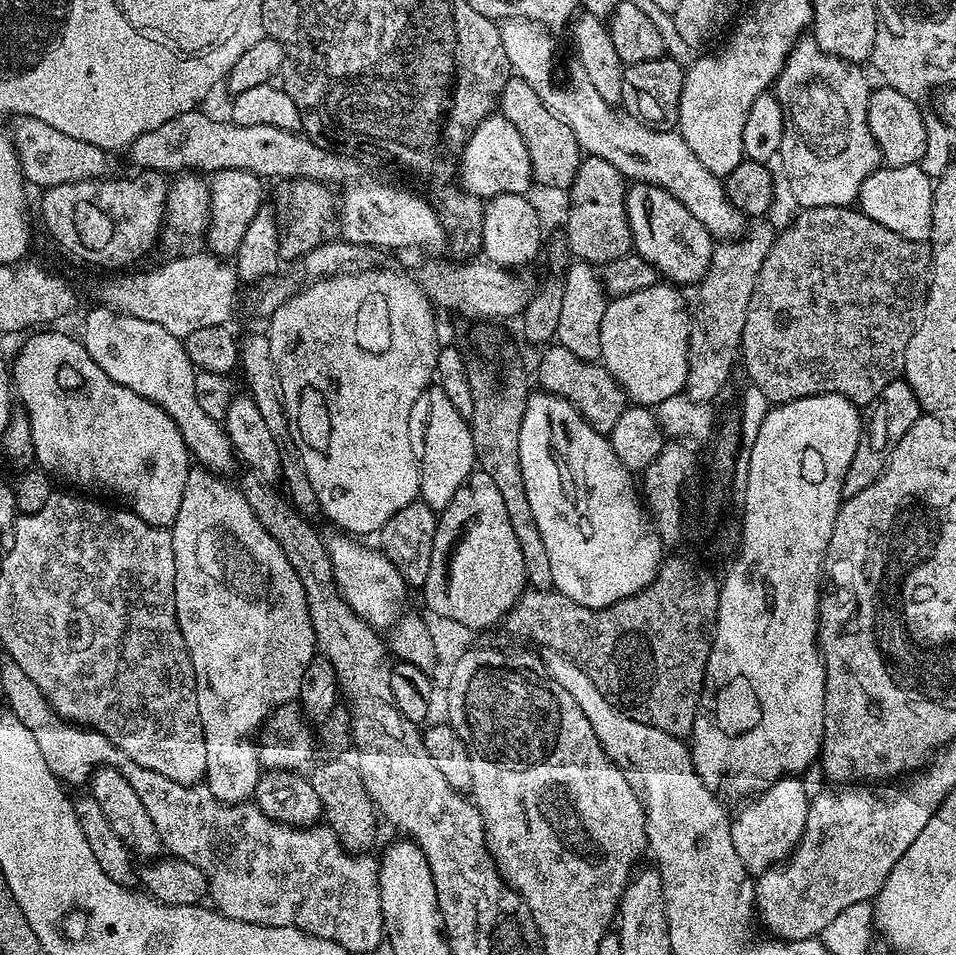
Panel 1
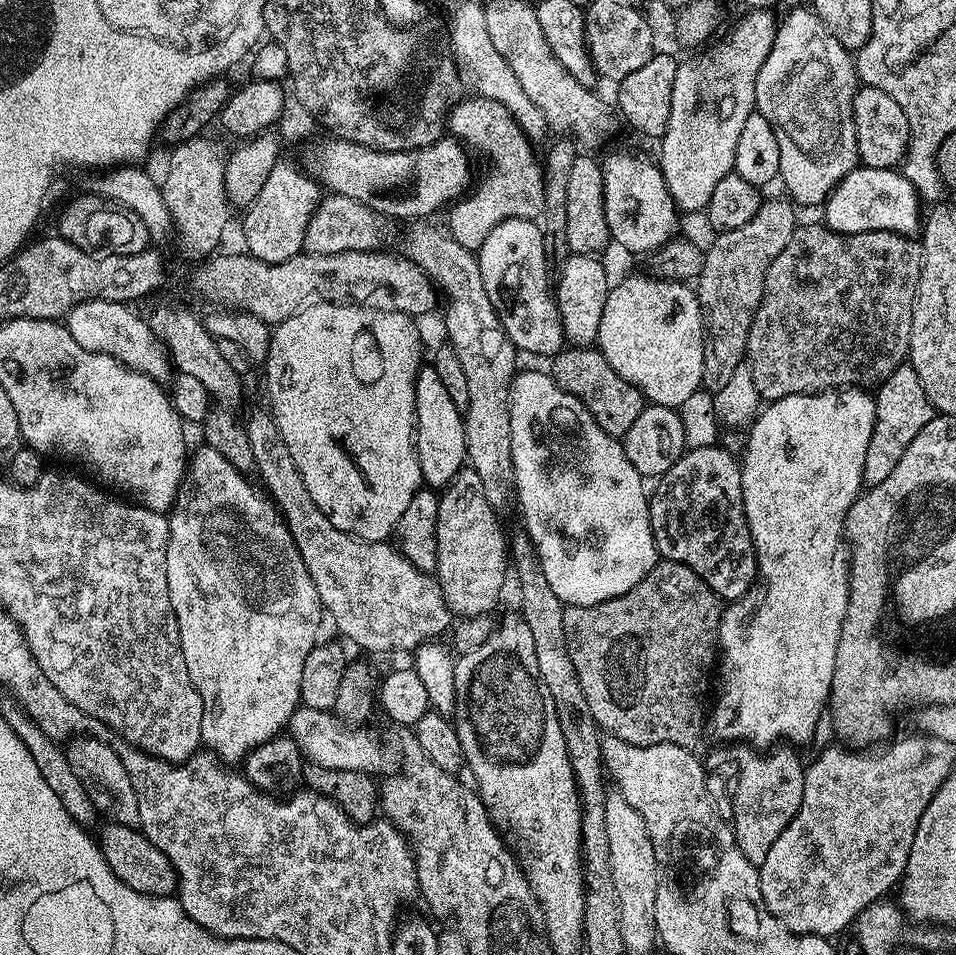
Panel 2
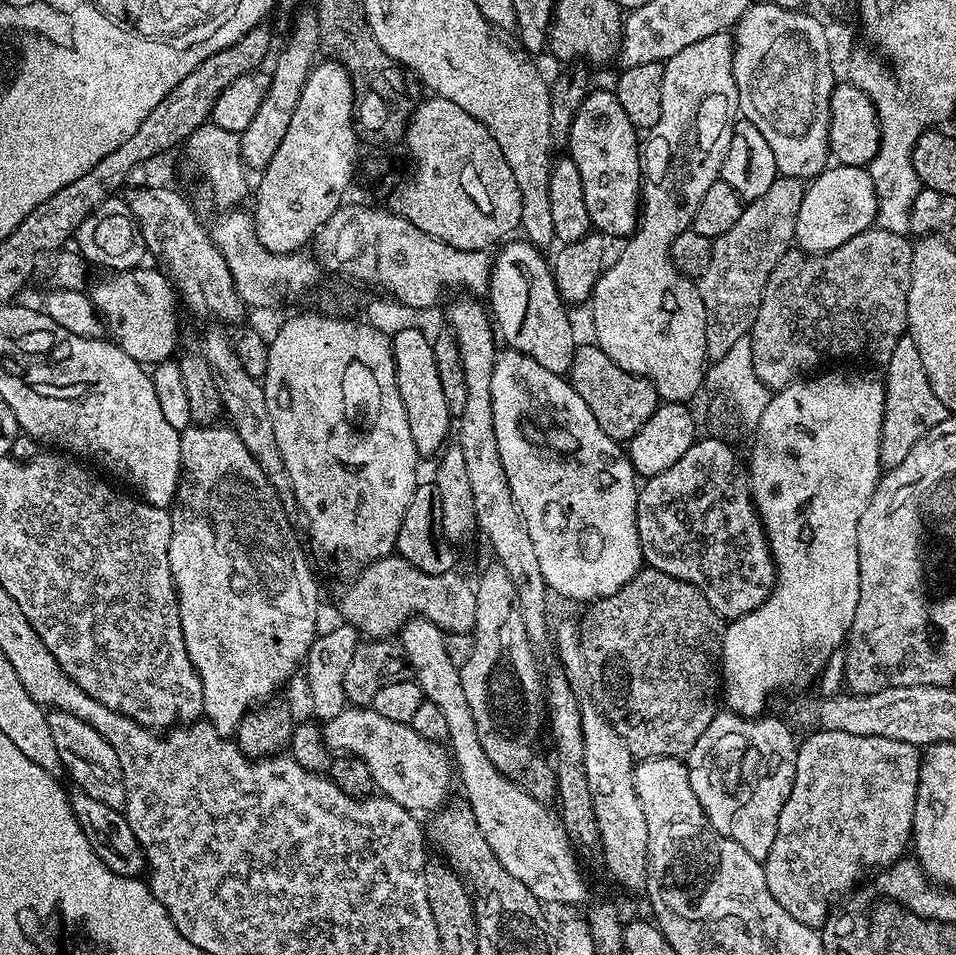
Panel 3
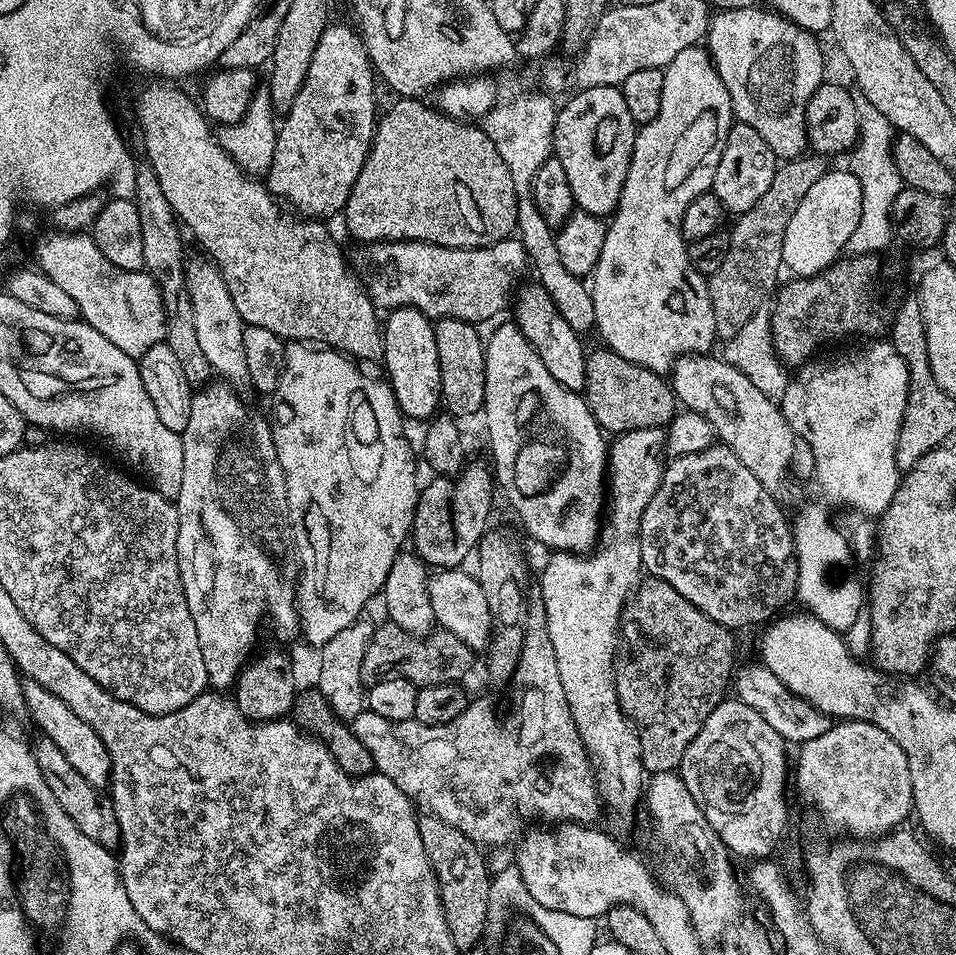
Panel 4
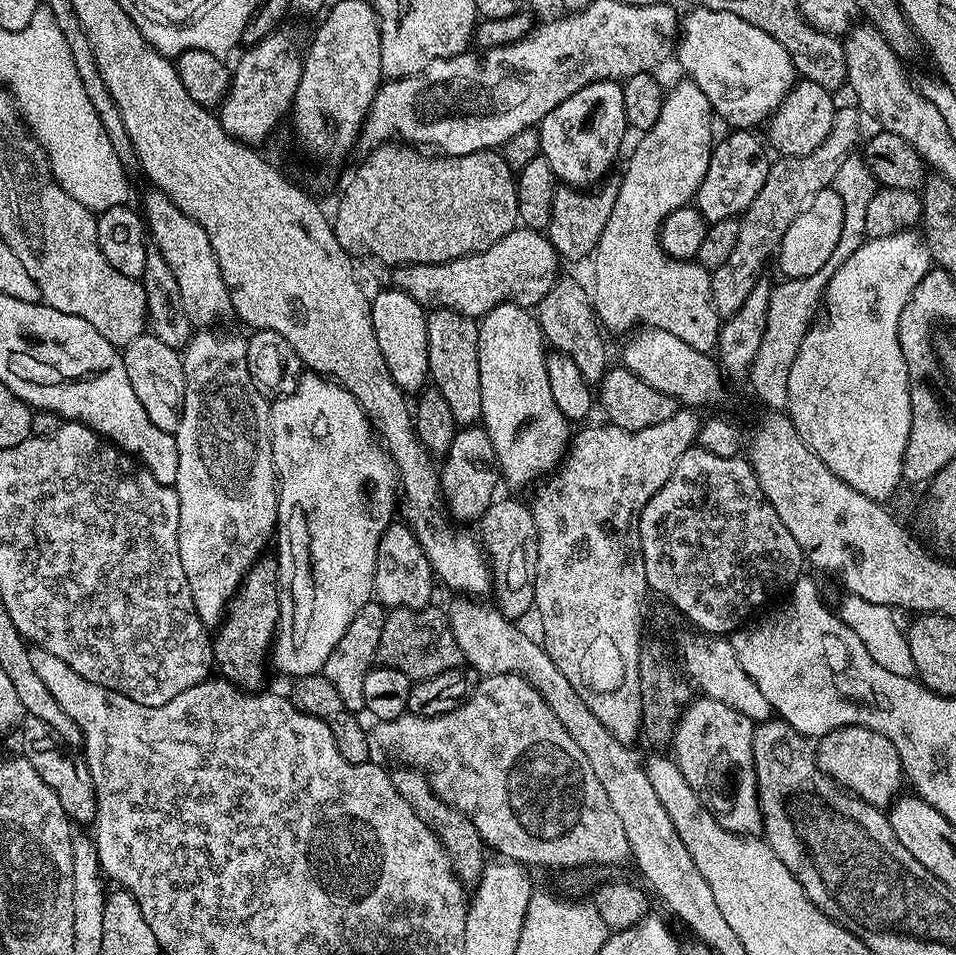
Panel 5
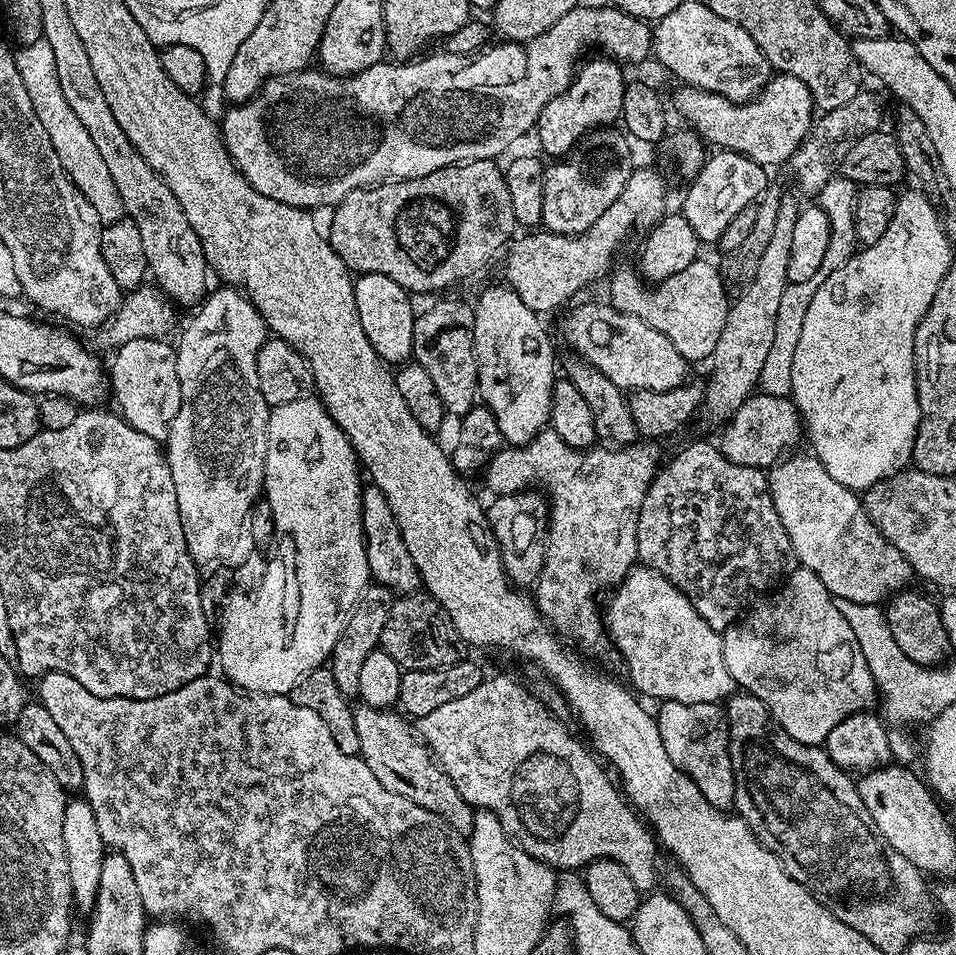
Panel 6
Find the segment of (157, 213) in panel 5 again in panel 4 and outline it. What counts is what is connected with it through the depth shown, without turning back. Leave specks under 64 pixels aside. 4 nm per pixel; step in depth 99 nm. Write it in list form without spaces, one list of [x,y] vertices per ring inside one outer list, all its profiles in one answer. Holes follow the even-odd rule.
[[[200,256],[194,257],[193,260],[191,257],[184,266],[190,290],[190,306],[194,308],[194,331],[198,343],[202,346],[202,354],[206,354],[206,362],[210,362],[213,373],[223,383],[240,390],[240,387],[248,384],[246,350],[242,347],[245,322],[234,307],[234,298],[230,298],[230,290],[222,278],[220,269],[211,259]]]

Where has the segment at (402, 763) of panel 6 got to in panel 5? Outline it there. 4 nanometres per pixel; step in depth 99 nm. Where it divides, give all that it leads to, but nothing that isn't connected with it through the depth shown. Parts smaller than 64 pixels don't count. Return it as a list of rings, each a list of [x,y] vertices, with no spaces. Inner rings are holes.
[[[396,766],[391,769],[390,775],[394,782],[394,790],[398,790],[398,794],[402,794],[402,798],[406,798],[406,802],[410,802],[410,810],[414,810],[414,814],[418,814],[418,818],[422,818],[422,822],[426,822],[426,826],[430,826],[430,830],[436,832],[437,838],[442,842],[442,846],[450,858],[452,869],[456,871],[457,878],[465,886],[479,884],[486,863],[486,857],[484,857],[486,845],[478,834],[474,822],[470,822],[470,818],[466,818],[466,814],[462,814],[462,810],[458,810],[442,798],[438,798],[438,794],[432,788],[432,783],[415,768]]]

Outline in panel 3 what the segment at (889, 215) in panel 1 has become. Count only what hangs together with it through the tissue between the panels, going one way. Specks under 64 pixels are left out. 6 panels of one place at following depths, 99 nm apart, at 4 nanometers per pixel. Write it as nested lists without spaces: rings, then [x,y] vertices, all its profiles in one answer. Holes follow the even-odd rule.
[[[836,164],[825,167],[805,187],[796,219],[795,243],[808,254],[829,252],[876,223],[876,187],[867,167]]]

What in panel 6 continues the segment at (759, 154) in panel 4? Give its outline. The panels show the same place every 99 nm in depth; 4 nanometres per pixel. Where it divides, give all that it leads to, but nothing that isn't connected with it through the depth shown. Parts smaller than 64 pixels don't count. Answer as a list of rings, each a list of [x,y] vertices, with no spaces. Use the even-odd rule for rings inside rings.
[[[716,150],[705,159],[702,170],[691,177],[688,193],[684,196],[682,215],[705,245],[715,245],[722,238],[722,230],[730,226],[738,210],[755,205],[765,195],[768,184],[765,165],[737,152]]]

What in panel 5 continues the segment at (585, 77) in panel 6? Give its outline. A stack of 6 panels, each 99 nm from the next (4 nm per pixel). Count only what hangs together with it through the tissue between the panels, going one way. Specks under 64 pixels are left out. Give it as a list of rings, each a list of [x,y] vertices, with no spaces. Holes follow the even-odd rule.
[[[599,80],[590,86],[582,86],[578,94],[570,94],[566,102],[554,106],[554,110],[550,110],[546,118],[540,120],[538,125],[540,155],[546,158],[546,162],[550,162],[550,170],[554,170],[556,179],[561,185],[588,190],[599,185],[607,177],[604,175],[611,170],[612,163],[620,152],[624,132],[629,131],[626,106],[622,102],[623,93],[623,87],[617,81]]]

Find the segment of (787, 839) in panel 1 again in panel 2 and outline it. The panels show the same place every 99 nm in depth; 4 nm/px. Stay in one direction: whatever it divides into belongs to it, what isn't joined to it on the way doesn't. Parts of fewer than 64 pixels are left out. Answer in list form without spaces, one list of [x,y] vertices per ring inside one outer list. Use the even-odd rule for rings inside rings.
[[[732,742],[727,746],[716,746],[716,749],[706,756],[709,769],[720,767],[724,775],[724,784],[732,795],[732,816],[730,823],[732,832],[736,836],[742,854],[751,864],[759,865],[766,862],[766,854],[770,854],[770,846],[778,842],[778,834],[786,830],[786,826],[798,814],[798,806],[802,806],[802,786],[804,785],[805,761],[800,761],[800,756],[795,747],[776,746],[771,750],[757,750],[744,742]]]

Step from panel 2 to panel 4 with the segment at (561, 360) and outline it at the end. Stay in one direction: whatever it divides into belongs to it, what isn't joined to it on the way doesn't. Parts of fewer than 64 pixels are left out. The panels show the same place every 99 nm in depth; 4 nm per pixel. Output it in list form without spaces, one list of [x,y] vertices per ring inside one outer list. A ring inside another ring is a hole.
[[[600,346],[597,352],[589,351],[585,355],[584,373],[584,401],[605,433],[664,428],[678,411],[672,385],[661,373],[646,370],[622,358],[622,354],[614,354],[607,346]]]

